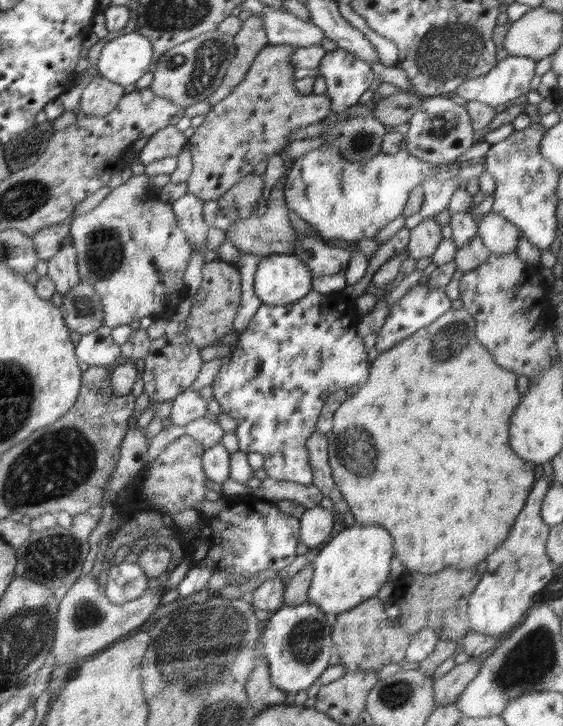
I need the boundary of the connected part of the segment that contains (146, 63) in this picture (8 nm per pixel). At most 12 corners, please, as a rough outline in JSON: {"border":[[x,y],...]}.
{"border":[[136,30],[108,41],[99,75],[136,83],[152,66],[151,42]]}

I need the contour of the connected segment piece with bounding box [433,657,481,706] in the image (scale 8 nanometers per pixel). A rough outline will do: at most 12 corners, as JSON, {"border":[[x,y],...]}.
{"border":[[475,657],[434,680],[437,706],[454,703],[478,674]]}

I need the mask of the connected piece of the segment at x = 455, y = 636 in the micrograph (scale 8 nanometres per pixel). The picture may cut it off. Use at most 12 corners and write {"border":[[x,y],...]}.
{"border":[[476,568],[403,572],[391,595],[396,624],[431,626],[460,642],[472,630],[467,602]]}

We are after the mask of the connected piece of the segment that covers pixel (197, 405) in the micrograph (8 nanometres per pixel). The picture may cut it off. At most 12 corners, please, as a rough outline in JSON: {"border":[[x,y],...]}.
{"border":[[193,388],[170,402],[178,426],[204,418],[207,400]]}

